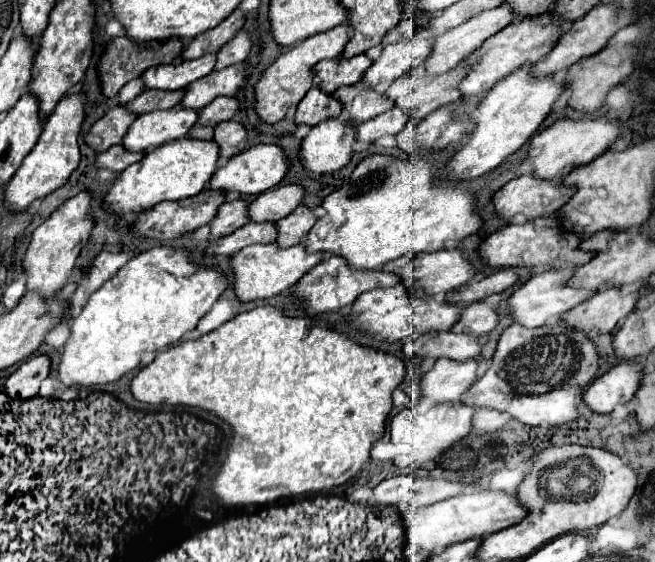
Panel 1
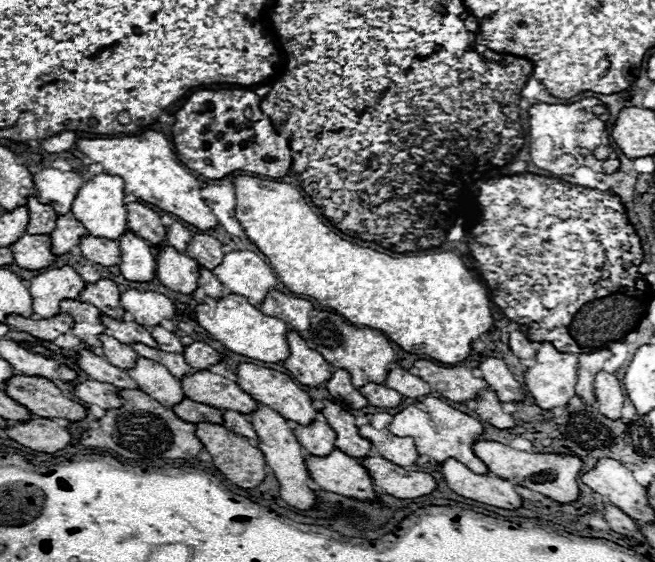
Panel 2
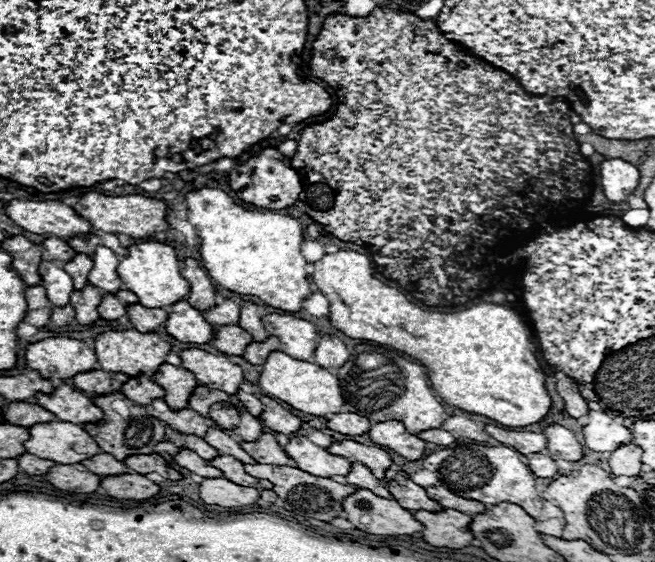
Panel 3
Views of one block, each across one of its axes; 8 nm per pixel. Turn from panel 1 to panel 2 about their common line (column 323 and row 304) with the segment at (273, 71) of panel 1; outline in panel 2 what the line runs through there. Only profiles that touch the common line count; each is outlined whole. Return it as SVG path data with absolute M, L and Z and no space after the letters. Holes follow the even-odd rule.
M50 268L30 280L32 308L38 316L56 316L60 312L60 300L78 298L84 290L84 280L76 274L74 268Z

